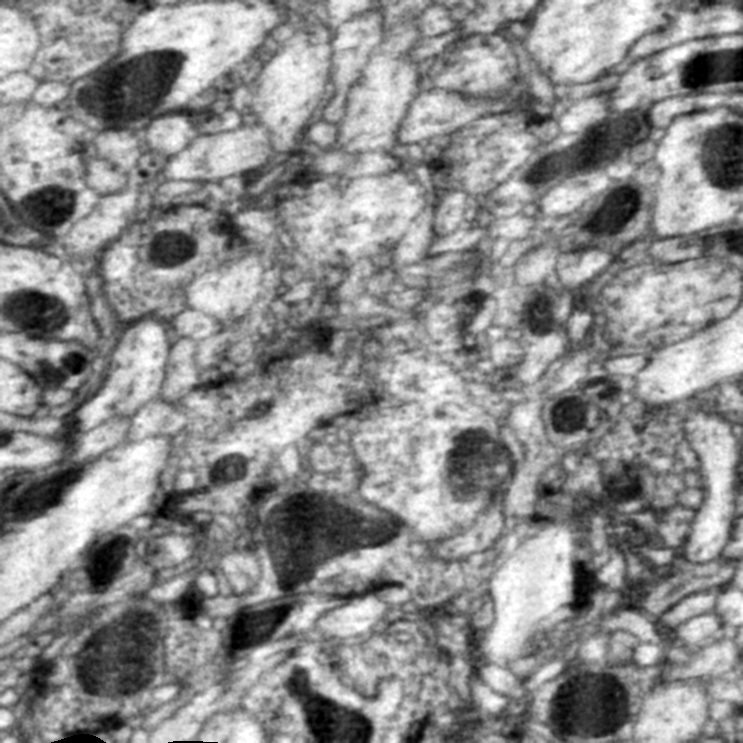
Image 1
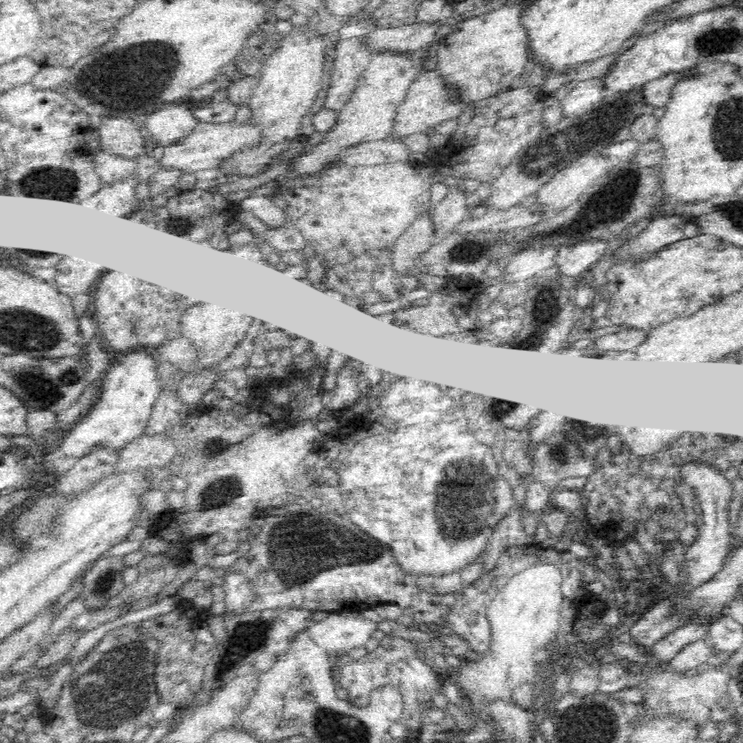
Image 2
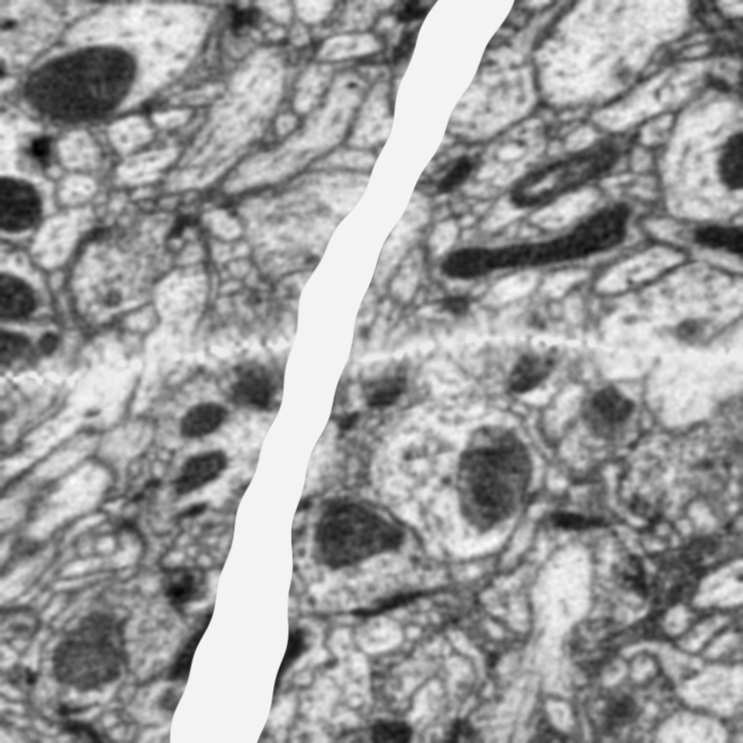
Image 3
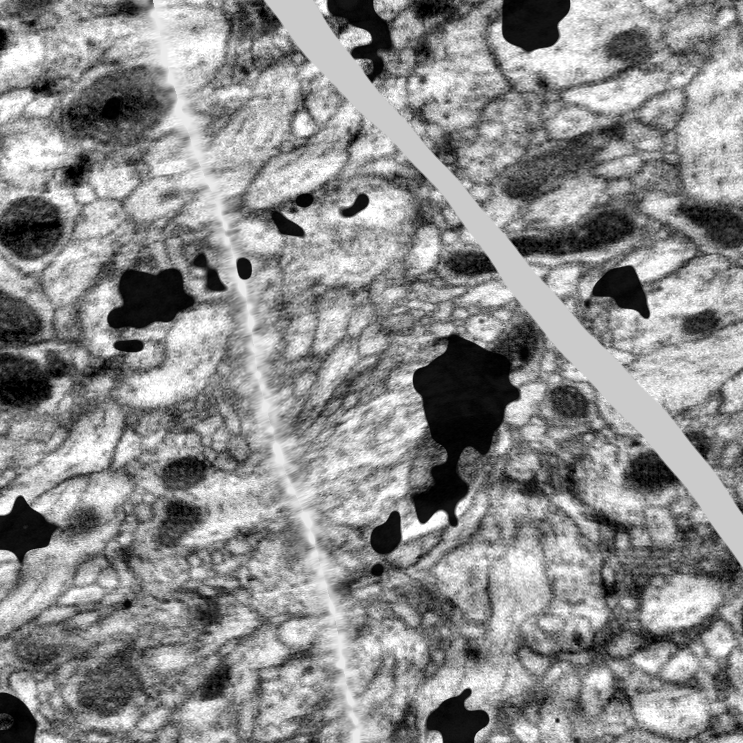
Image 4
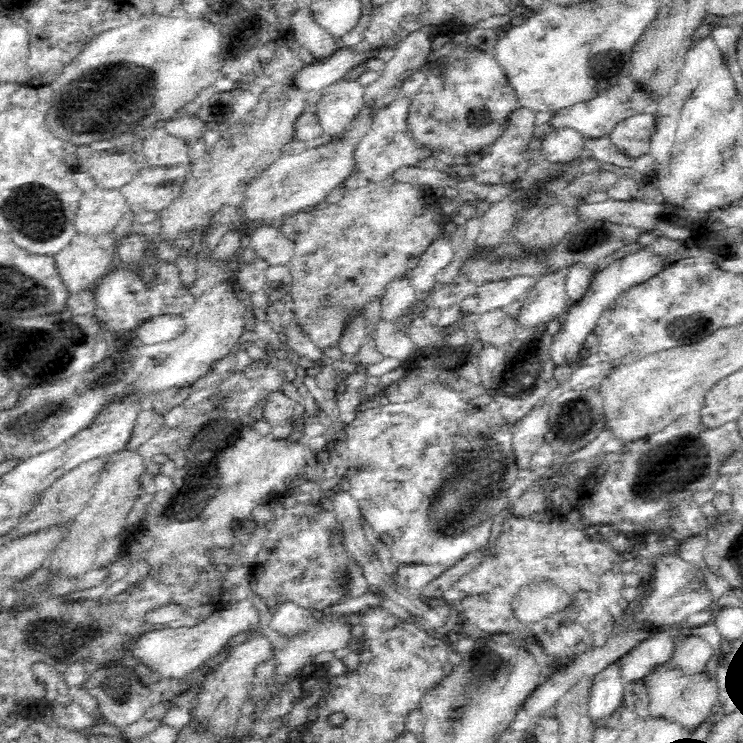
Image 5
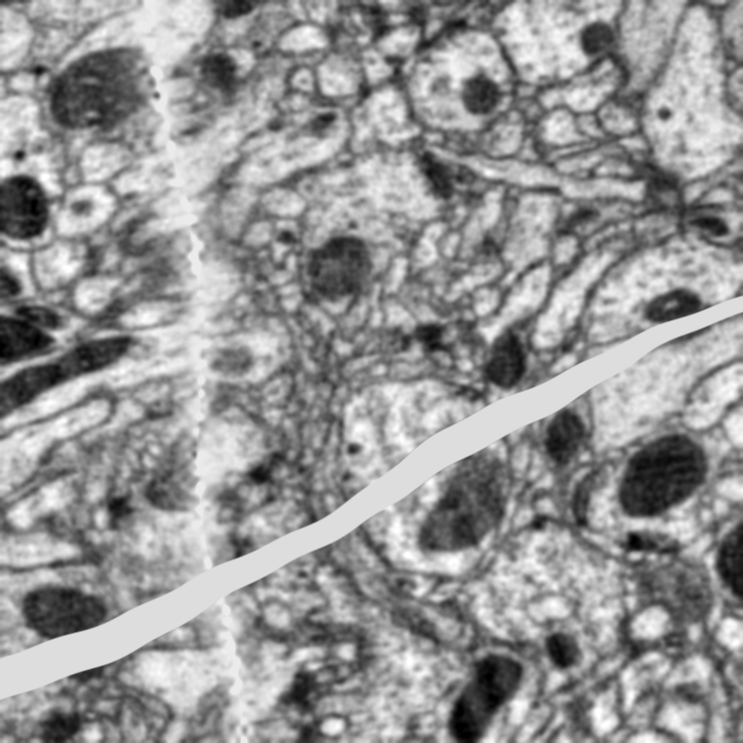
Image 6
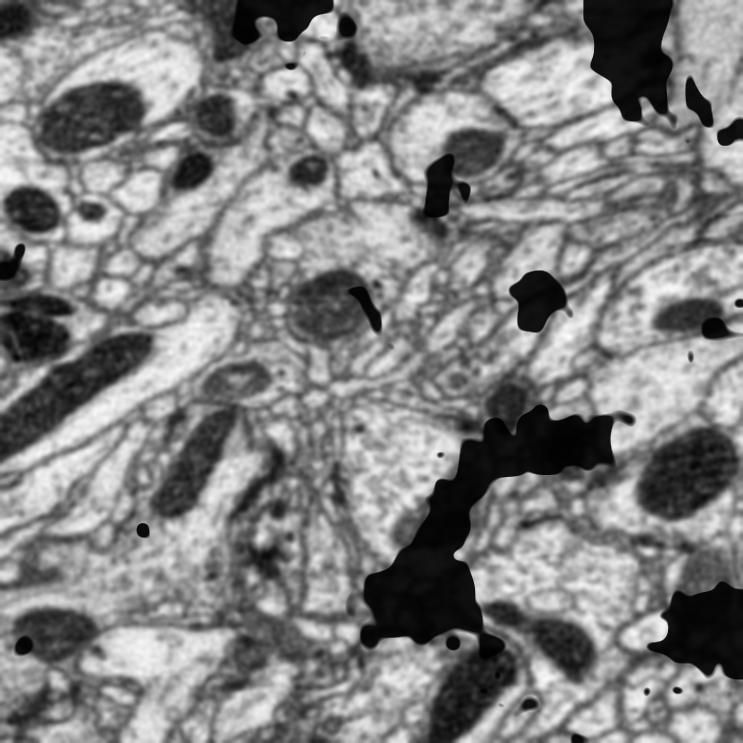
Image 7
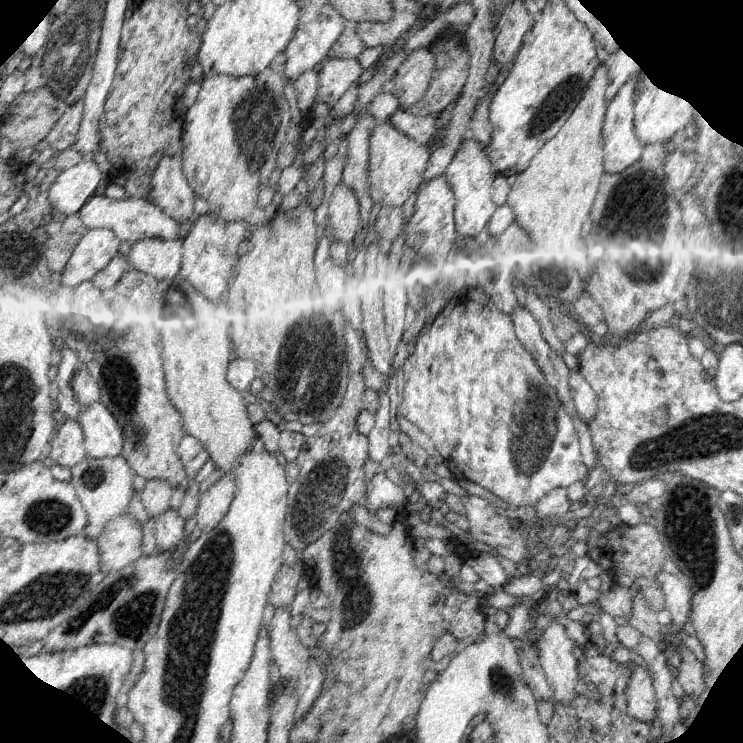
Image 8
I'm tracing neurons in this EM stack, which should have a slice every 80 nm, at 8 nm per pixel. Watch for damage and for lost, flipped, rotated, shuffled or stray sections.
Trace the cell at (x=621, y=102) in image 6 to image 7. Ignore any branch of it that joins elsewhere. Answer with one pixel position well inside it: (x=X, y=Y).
(x=653, y=141)

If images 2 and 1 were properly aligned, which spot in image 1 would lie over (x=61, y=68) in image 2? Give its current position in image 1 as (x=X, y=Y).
(x=57, y=85)

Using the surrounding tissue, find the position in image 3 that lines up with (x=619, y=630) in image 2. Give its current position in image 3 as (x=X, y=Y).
(x=653, y=612)

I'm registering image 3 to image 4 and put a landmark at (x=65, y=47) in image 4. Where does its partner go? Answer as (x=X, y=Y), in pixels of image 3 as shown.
(x=11, y=30)

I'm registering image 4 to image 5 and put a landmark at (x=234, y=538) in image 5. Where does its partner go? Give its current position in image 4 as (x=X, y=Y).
(x=217, y=564)

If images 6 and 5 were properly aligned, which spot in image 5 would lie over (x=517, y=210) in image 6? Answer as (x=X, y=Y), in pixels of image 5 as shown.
(x=523, y=232)

